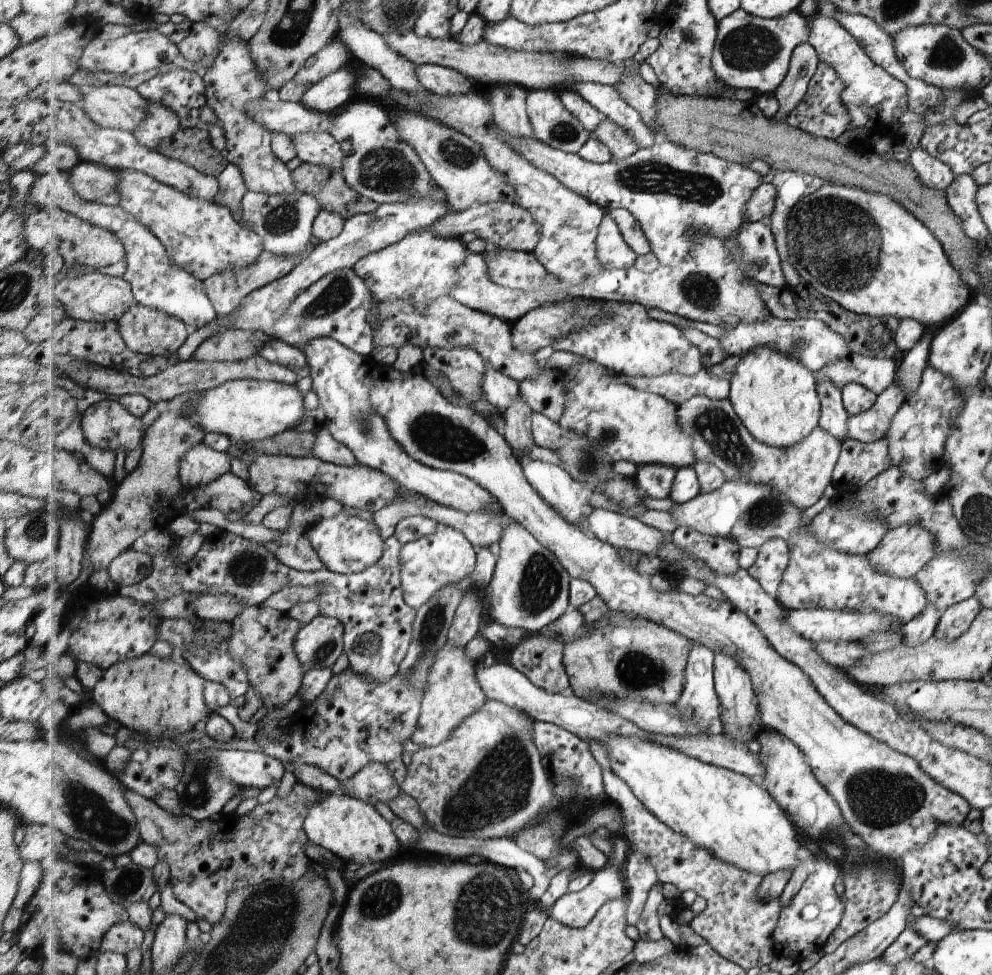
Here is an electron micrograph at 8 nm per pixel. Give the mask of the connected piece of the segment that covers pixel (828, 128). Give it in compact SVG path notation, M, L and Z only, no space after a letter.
M820 62L815 76L810 80L807 94L797 105L797 108L788 114L787 121L795 128L816 137L839 138L845 130L850 128L850 116L840 97L842 88L841 79L835 70L828 64Z

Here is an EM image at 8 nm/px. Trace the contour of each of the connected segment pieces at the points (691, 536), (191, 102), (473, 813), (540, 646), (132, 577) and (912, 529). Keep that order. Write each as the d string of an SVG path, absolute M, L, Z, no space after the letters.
M688 526L678 527L672 538L682 551L695 556L719 575L734 575L741 570L741 546L731 539L706 535Z
M175 67L141 83L137 89L149 102L163 103L173 109L180 116L183 129L201 127L211 130L215 126L201 122L201 112L208 102L200 72Z
M495 699L487 700L482 709L479 709L475 714L469 715L464 720L464 723L452 732L449 740L436 747L420 749L412 755L413 759L409 768L407 768L407 776L401 789L418 800L420 809L427 815L431 828L435 828L447 836L479 837L480 839L483 838L483 840L497 839L497 836L499 838L507 837L508 839L518 837L519 832L523 832L523 829L527 828L527 825L530 825L540 813L548 809L551 812L551 808L555 808L559 804L559 800L554 796L553 780L546 771L546 766L542 763L542 754L534 741L534 722L534 719L517 707L512 707L503 701L496 701Z
M532 634L509 651L509 662L526 674L538 688L562 693L572 686L565 668L565 644L549 636Z
M128 548L111 561L107 571L117 589L139 584L154 571L154 557Z
M901 525L889 529L879 546L867 556L870 557L870 564L879 573L906 579L917 574L935 552L937 552L937 545L934 544L934 537L931 537L921 525Z

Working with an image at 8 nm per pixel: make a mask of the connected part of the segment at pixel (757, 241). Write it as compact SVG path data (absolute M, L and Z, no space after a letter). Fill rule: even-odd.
M765 221L747 223L738 234L742 247L742 270L747 278L772 287L786 288L782 257L772 231Z

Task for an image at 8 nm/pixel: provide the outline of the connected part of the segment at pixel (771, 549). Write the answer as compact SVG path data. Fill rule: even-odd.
M774 538L759 548L757 560L748 571L771 596L777 598L781 579L789 561L789 543L784 538Z

